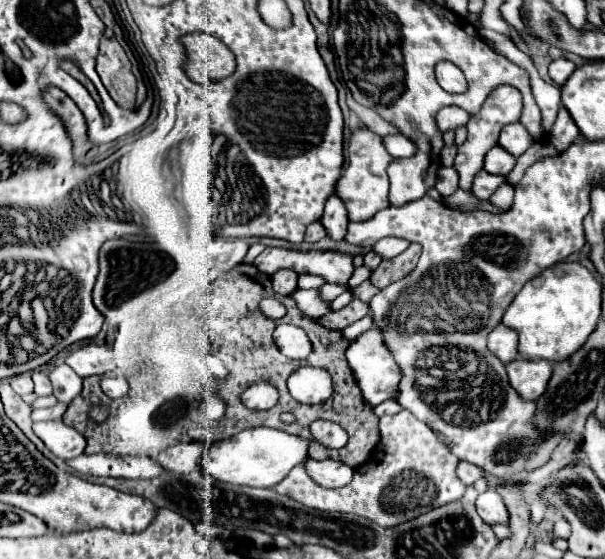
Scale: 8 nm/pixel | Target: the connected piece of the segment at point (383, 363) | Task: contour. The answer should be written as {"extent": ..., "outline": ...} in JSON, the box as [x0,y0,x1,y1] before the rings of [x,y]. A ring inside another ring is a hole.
{"extent":[346,327,400,407],"outline":[[[376,327],[368,329],[356,341],[350,343],[350,347],[346,349],[346,359],[348,359],[350,371],[356,379],[356,385],[362,389],[362,397],[370,407],[376,407],[378,403],[392,399],[396,395],[400,371],[398,371],[398,365],[390,359],[390,353],[386,351],[386,345],[382,343],[382,333],[378,333]]]}

